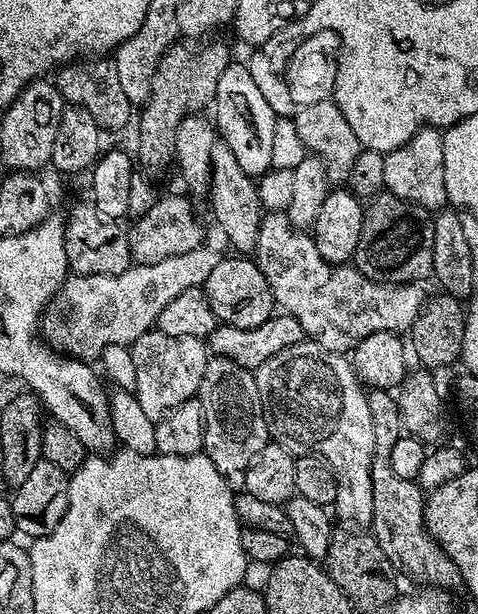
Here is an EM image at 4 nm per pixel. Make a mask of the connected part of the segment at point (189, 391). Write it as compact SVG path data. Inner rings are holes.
M150 330L135 341L131 351L135 357L141 358L136 361L135 370L134 389L137 401L139 406L143 406L143 414L147 414L147 418L155 422L165 419L183 402L194 399L206 383L205 368L209 364L210 357L207 355L205 340L169 338L167 334ZM149 344L153 345L149 348ZM148 352L153 356L142 360L142 356L147 355Z

